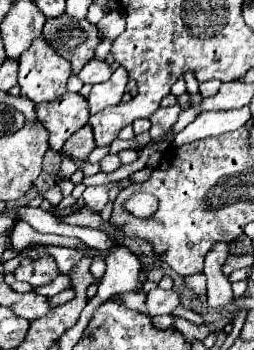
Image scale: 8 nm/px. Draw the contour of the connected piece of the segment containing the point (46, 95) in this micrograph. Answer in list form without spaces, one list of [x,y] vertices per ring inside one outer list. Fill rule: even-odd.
[[[36,38],[20,56],[20,96],[34,104],[58,100],[66,92],[68,76],[70,62],[58,56],[42,38]]]

